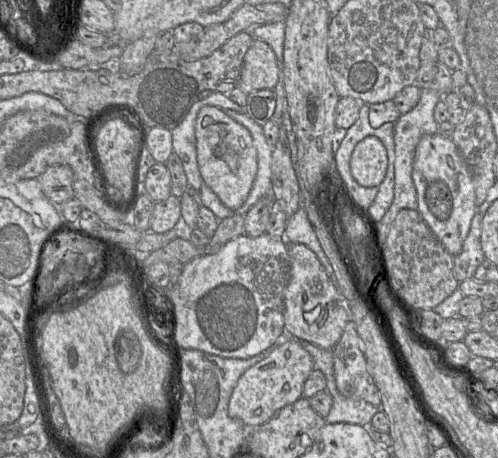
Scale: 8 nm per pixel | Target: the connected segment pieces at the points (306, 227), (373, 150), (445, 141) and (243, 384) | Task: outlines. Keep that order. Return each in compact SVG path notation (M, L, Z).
M299 207L299 209L288 219L284 231L284 238L287 242L301 243L309 247L315 253L330 280L339 291L339 285L333 268L320 245L304 207Z
M367 136L354 147L350 172L360 186L379 187L385 178L387 166L387 151L378 137Z
M440 133L420 138L415 149L412 180L417 192L418 212L446 251L456 256L462 249L477 207L470 171L451 138Z
M285 334L280 339L280 345L268 357L250 367L239 378L228 404L230 417L241 420L248 427L259 427L282 408L303 397L303 386L314 370L314 362L300 341L302 339Z

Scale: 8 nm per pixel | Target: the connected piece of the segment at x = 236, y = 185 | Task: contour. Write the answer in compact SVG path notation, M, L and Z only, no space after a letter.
M214 106L200 109L195 123L197 162L204 183L229 209L238 209L246 201L258 169L257 150L250 132Z

